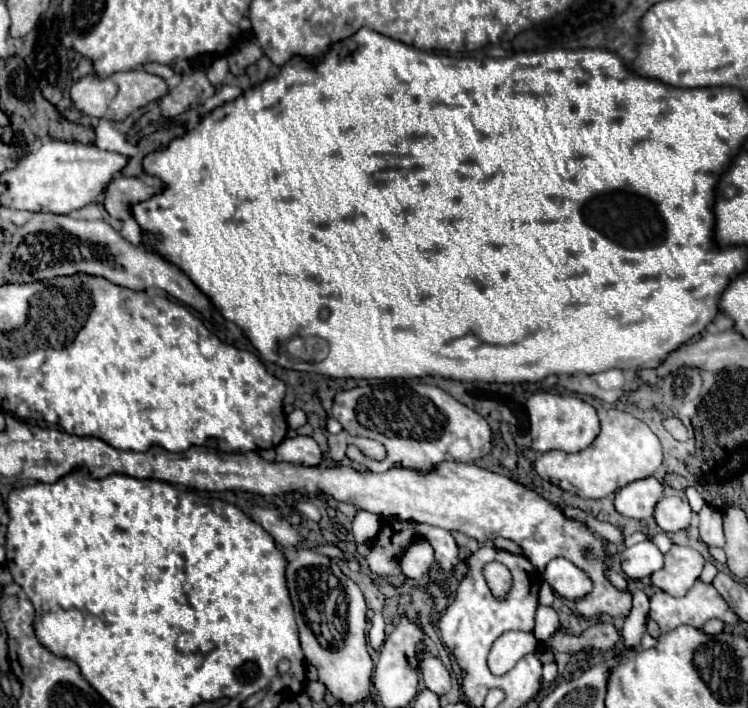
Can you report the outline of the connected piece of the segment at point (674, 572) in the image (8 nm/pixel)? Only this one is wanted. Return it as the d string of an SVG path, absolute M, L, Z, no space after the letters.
M674 544L666 554L664 568L652 574L652 584L672 596L684 596L700 578L702 566L704 556L698 550Z

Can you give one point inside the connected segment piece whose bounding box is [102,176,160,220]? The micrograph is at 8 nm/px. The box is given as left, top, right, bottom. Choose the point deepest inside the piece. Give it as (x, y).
(121, 192)

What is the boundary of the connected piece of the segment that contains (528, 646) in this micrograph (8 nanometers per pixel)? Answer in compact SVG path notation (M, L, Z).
M506 632L496 642L498 642L498 674L500 676L512 670L522 656L534 652L538 646L534 634L526 634L526 632Z

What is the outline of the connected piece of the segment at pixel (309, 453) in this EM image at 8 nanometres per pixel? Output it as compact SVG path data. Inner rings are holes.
M310 436L286 438L276 448L276 462L294 462L304 466L320 466L322 450L318 448L316 440Z

